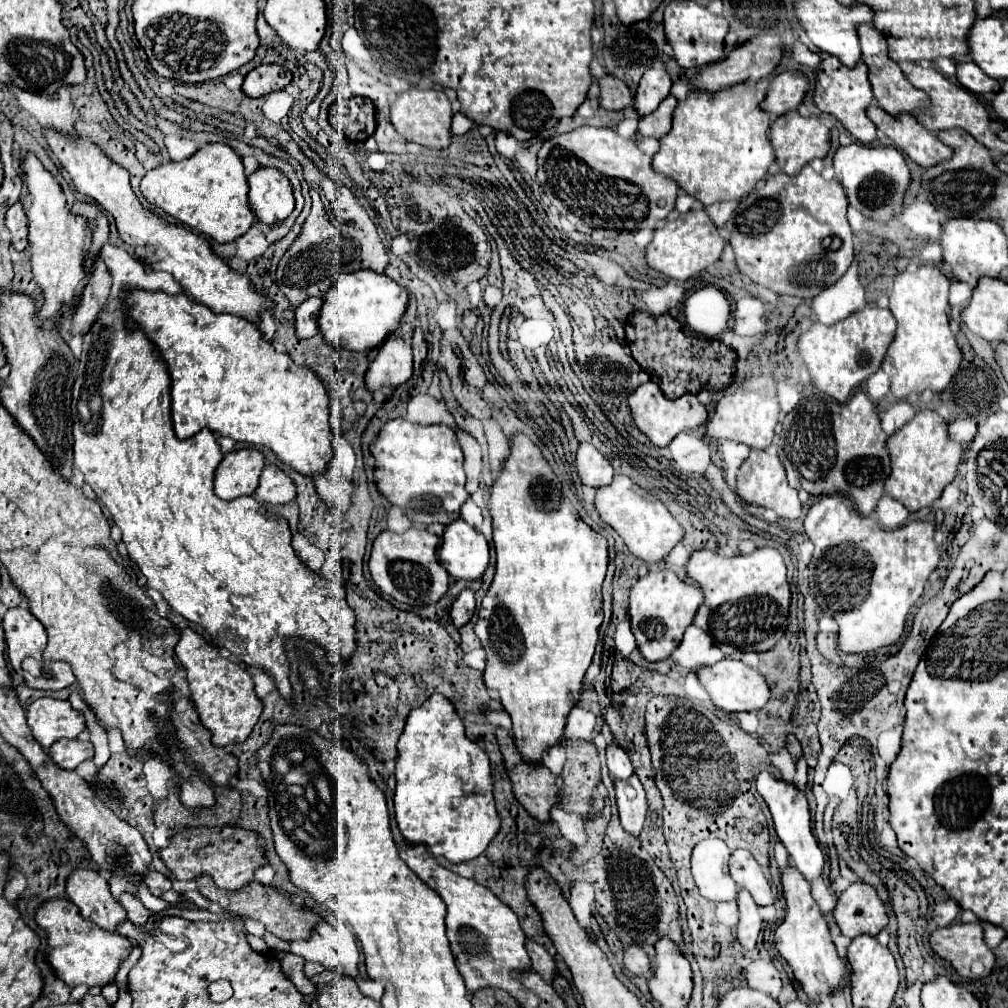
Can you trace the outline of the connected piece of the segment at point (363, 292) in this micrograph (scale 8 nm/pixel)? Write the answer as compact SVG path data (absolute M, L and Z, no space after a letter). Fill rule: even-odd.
M352 271L332 285L332 347L350 351L370 351L398 327L408 305L408 293L390 277L374 271Z

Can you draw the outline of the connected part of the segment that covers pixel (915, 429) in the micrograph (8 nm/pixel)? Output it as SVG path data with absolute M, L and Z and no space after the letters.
M918 411L912 421L908 421L902 429L894 431L888 437L888 449L890 449L890 459L892 459L892 473L886 481L886 493L892 495L896 501L900 501L908 511L920 511L924 507L932 507L932 503L942 495L944 487L948 483L952 483L952 479L956 477L956 457L958 463L962 459L962 447L960 443L954 443L948 437L948 429L946 429L946 421L936 413L936 411Z

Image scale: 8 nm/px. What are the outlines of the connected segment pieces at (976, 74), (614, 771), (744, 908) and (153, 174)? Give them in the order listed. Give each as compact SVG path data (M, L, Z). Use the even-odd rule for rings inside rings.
M958 63L958 81L964 89L974 95L994 95L1000 91L1002 83L998 79L990 79L976 63Z
M614 743L610 747L606 747L606 757L608 757L608 771L612 779L630 779L634 773L634 767L628 759L628 755Z
M740 889L736 901L740 907L740 923L736 927L736 937L746 949L754 949L756 939L762 931L762 917L758 913L758 905L754 903L752 895L744 889Z
M210 143L184 161L154 167L142 177L140 189L152 205L164 209L190 229L212 237L216 243L236 241L256 219L246 199L248 185L240 155L224 143Z

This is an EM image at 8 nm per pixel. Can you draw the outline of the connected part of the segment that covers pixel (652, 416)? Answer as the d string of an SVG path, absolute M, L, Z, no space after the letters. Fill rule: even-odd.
M652 381L640 385L630 397L628 397L628 405L632 409L632 419L638 425L638 429L658 447L666 447L680 431L686 429L694 429L698 425L702 425L708 417L706 407L696 399L696 395L686 393L678 399L668 399L664 397L664 393L660 391L660 387Z

